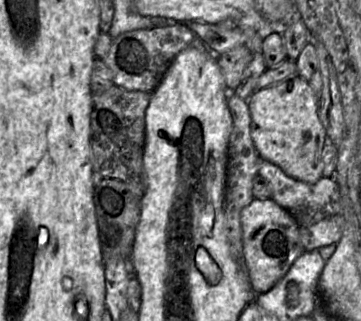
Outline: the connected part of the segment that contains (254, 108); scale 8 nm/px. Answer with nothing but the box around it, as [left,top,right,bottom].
[248,75,326,183]

